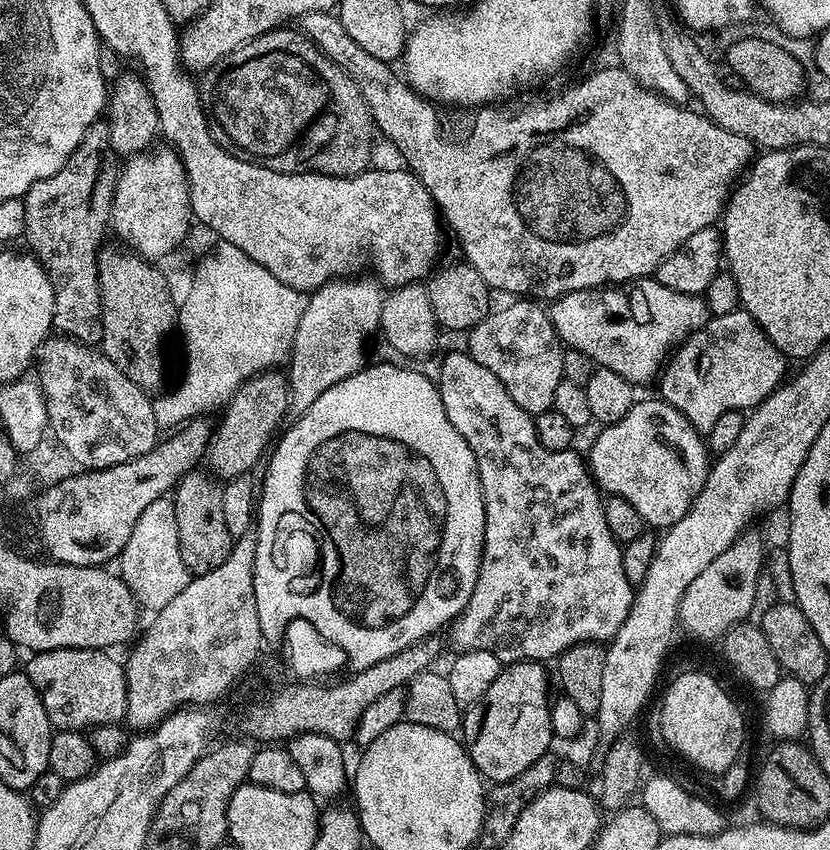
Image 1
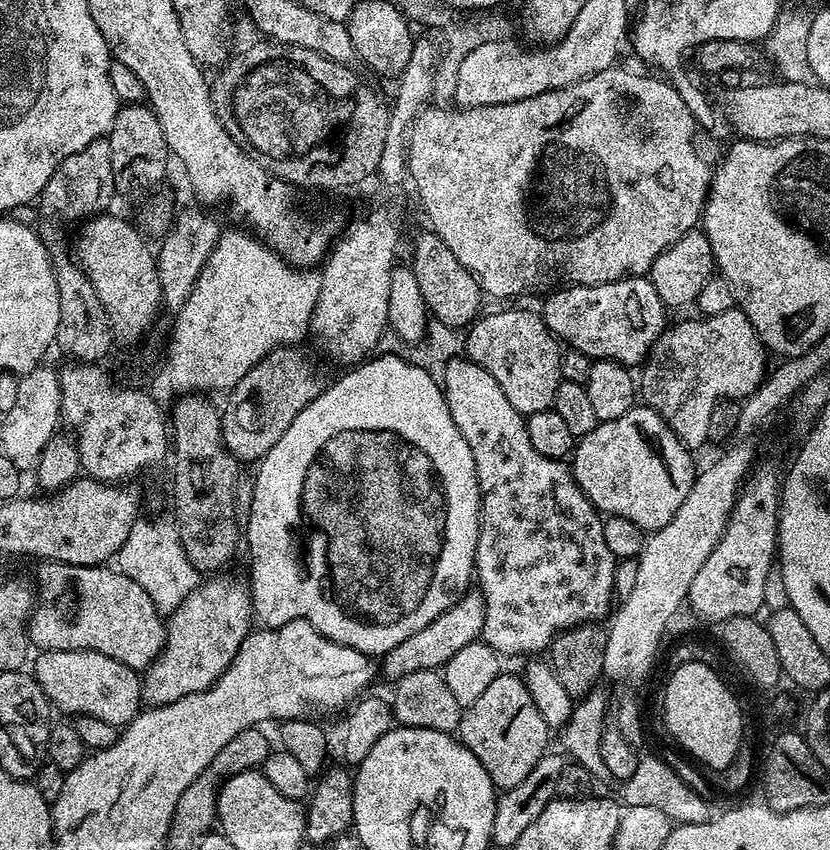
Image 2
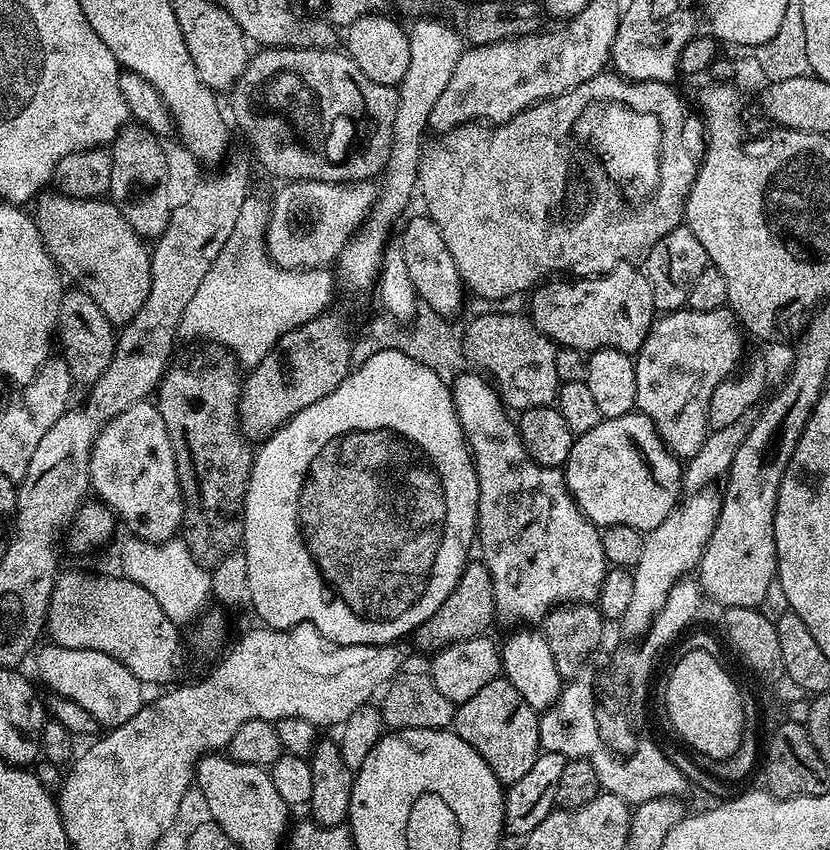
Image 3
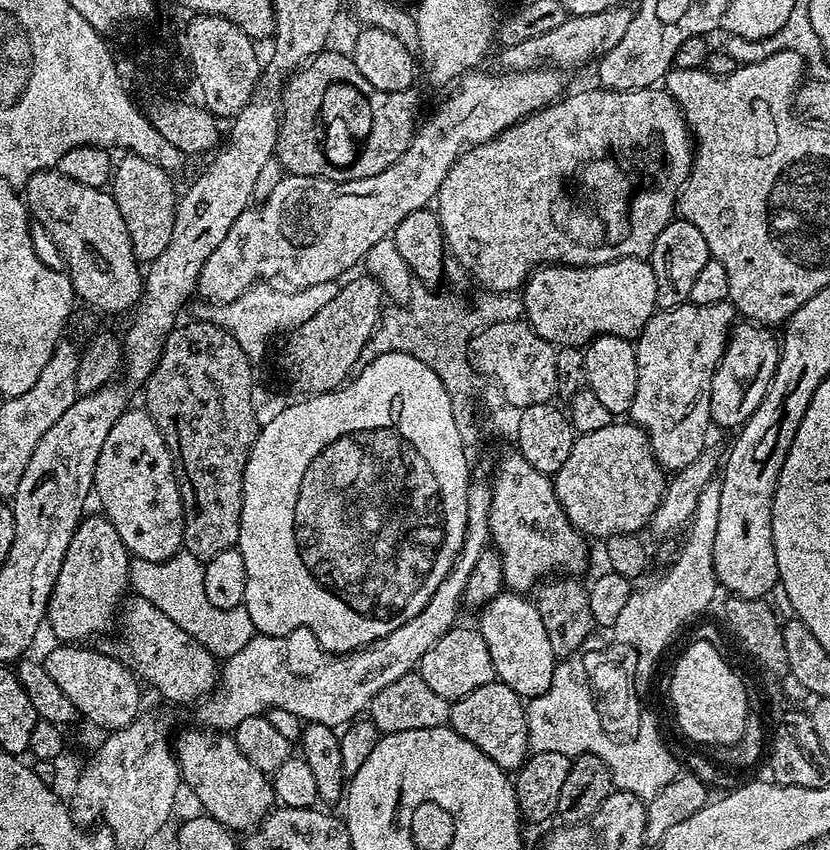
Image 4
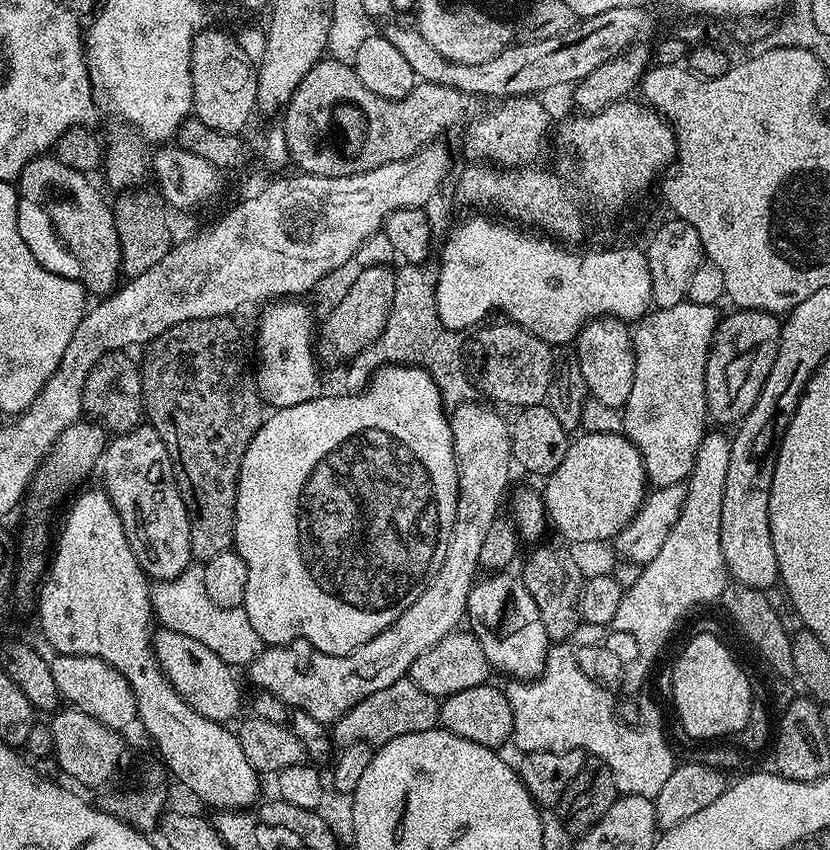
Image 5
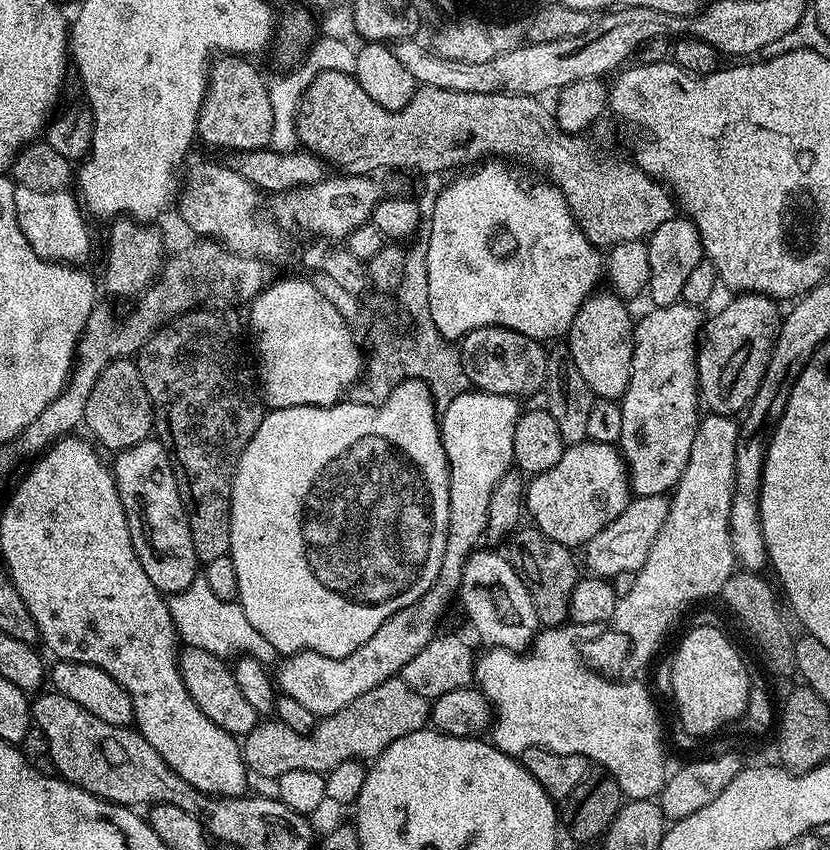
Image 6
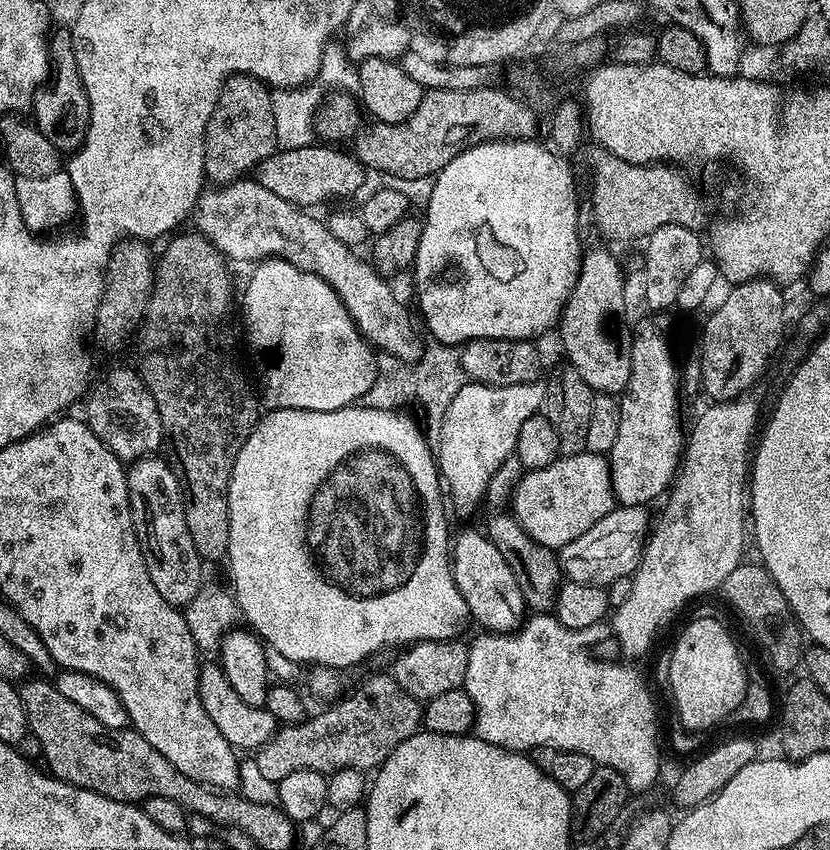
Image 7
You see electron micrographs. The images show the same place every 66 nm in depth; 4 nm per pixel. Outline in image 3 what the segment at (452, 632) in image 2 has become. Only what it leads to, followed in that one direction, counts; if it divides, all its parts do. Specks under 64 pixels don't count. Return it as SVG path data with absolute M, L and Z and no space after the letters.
M469 562L460 576L459 586L453 590L450 598L446 598L446 602L442 602L442 606L438 606L435 614L425 624L420 625L414 639L422 651L432 654L459 640L485 635L489 631L488 623L495 616L496 603L490 572L483 562Z

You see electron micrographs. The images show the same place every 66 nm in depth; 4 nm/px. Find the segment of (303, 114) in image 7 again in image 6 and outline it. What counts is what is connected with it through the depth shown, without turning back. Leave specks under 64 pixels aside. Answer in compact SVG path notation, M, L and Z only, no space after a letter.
M323 34L313 39L301 62L302 66L296 70L276 76L272 80L270 78L267 81L267 97L270 101L270 111L273 113L273 129L270 130L271 142L269 147L278 153L295 151L299 145L296 132L297 110L300 106L300 100L309 88L313 78L324 71L355 75L357 68L355 47L349 41L328 37Z

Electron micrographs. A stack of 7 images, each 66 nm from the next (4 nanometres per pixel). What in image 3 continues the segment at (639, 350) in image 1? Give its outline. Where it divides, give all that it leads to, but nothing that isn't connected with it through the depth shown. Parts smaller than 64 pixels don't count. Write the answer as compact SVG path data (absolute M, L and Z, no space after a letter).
M628 262L617 264L616 269L613 272L608 272L605 276L556 278L551 282L541 283L531 293L531 296L532 312L530 311L530 319L534 321L541 334L547 336L553 344L560 348L573 348L585 354L594 353L599 348L613 348L635 354L642 346L648 331L652 329L654 309L652 307L650 282L639 267Z

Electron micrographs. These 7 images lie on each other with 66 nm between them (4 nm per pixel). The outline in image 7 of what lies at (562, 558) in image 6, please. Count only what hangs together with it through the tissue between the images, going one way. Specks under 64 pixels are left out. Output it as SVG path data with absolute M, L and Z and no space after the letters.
M496 510L489 513L489 518L484 526L487 538L496 546L505 562L510 566L514 578L521 590L525 607L533 613L547 613L553 609L556 593L562 578L559 557L549 548L535 544L525 534L515 517L511 513Z

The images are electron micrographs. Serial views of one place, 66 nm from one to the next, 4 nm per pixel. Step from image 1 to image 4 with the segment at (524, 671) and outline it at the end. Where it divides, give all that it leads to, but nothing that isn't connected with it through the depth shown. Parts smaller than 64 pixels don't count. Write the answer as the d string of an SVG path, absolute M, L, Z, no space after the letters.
M499 679L492 680L486 686L478 686L478 690L470 690L470 694L460 700L451 701L448 724L462 734L466 742L474 742L486 758L502 769L519 769L529 755L525 701Z

